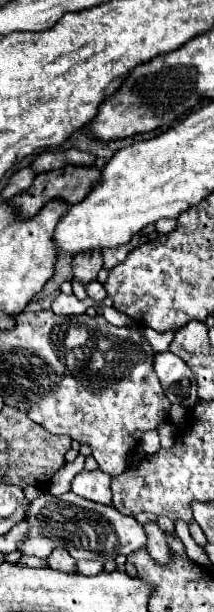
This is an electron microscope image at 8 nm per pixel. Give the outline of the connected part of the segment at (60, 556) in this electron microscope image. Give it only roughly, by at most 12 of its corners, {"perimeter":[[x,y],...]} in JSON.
{"perimeter":[[53,549],[47,557],[51,569],[77,571],[67,549]]}

